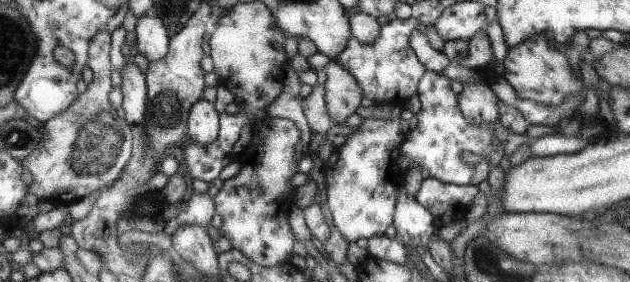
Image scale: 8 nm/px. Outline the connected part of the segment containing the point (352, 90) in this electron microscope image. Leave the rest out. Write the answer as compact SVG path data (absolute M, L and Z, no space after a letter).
M337 61L329 62L324 72L327 75L324 86L329 117L333 123L343 124L361 105L363 91L355 77L338 65Z

